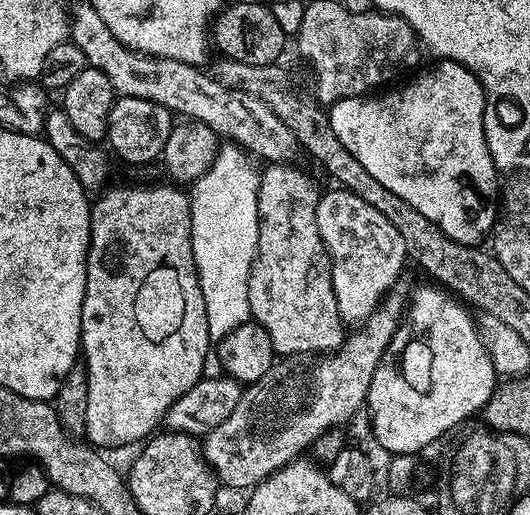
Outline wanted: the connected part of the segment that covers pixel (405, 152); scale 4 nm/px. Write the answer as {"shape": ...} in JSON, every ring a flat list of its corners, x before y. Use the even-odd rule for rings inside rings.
{"shape":[[447,60,433,63,429,70,422,71,401,90,338,100,331,103,327,115,334,128,334,136,346,144,350,156,356,157,358,164,362,164,374,180,390,188,394,196,402,196,402,200,422,212,426,220,440,226,450,240,474,246,491,235,502,197,502,182,496,179,498,163,492,156,490,134,486,129,484,86,462,64]]}

